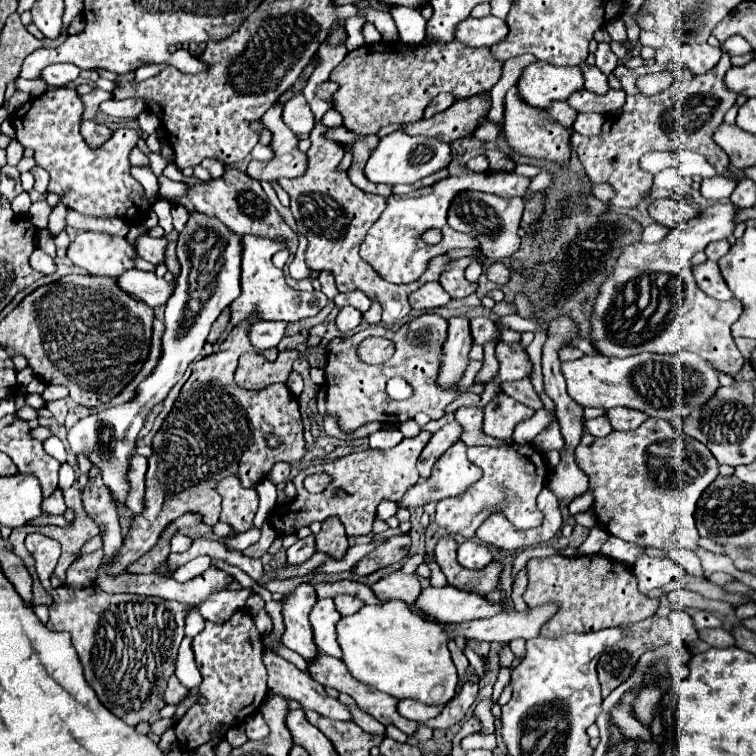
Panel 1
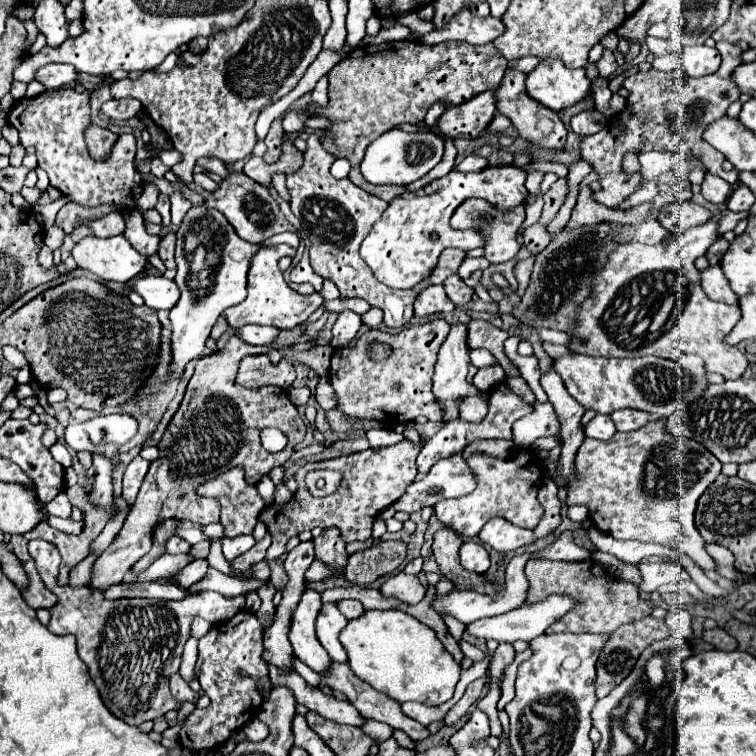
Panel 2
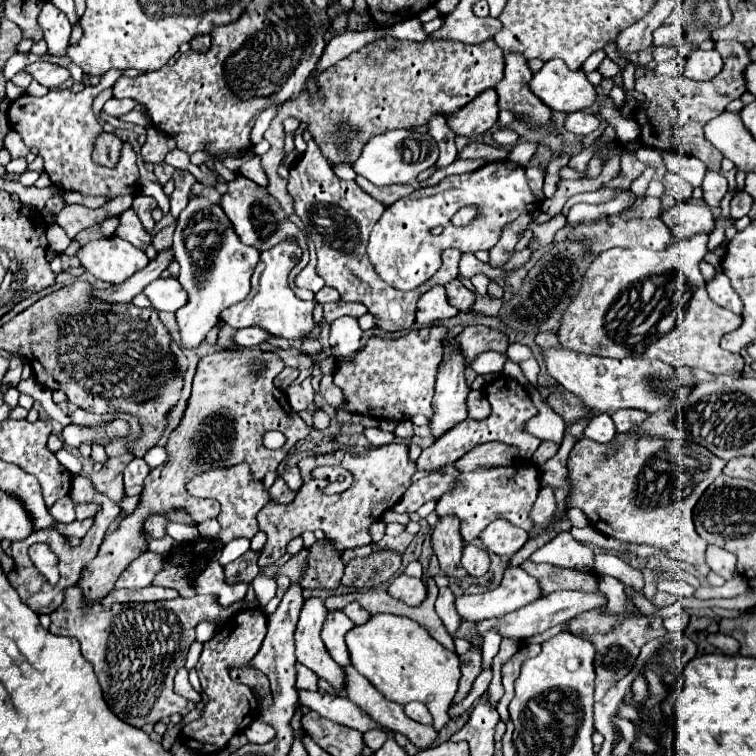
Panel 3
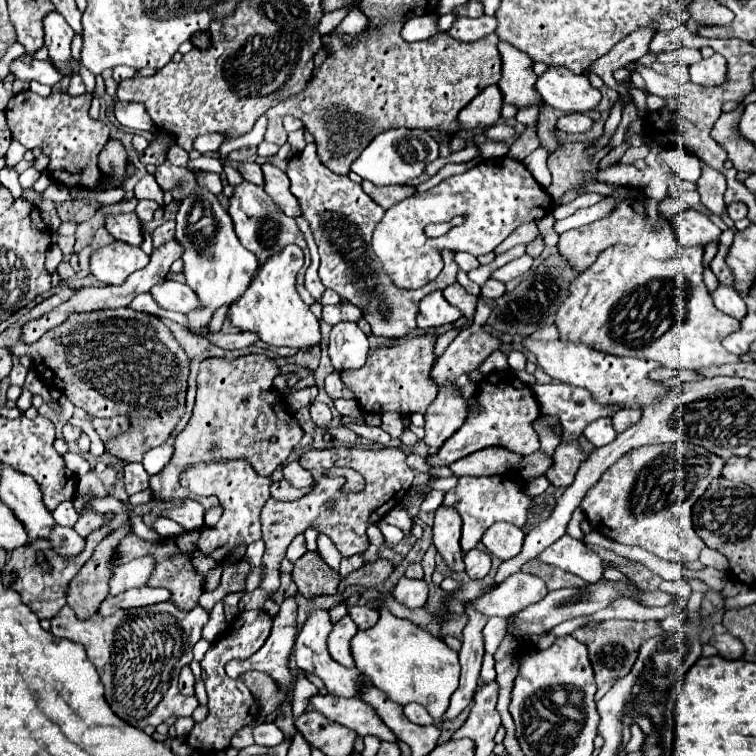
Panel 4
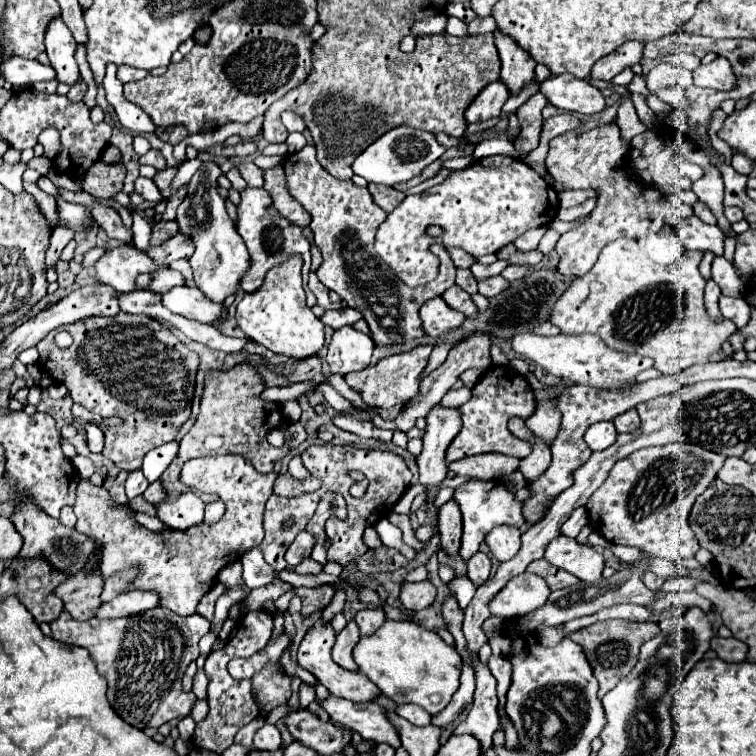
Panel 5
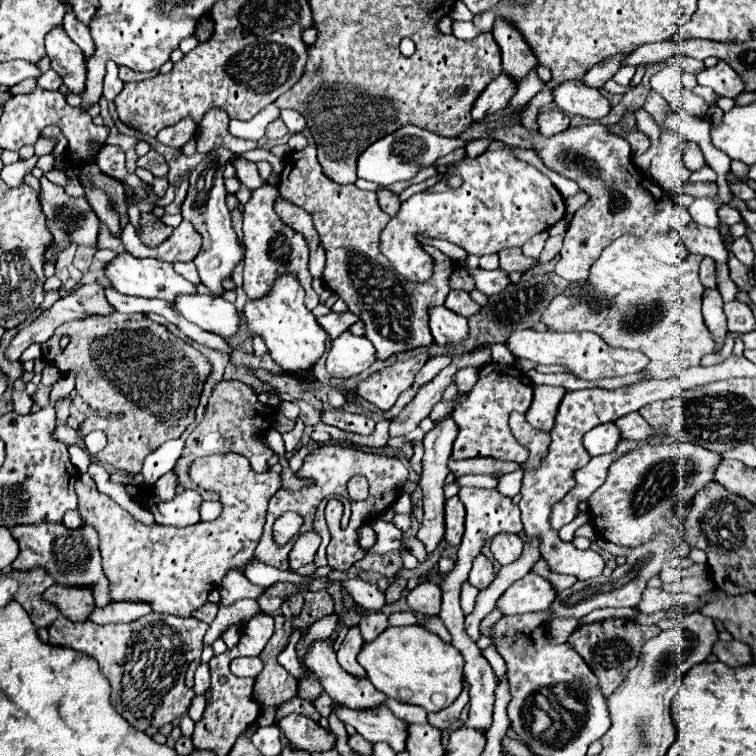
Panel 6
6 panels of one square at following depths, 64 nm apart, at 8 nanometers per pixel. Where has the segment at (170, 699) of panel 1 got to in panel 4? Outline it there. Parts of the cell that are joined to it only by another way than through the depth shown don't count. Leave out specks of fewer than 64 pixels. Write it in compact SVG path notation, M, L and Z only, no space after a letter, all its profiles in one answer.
M184 666L180 670L180 676L178 676L178 690L186 696L194 696L194 676L192 676L192 670L190 666Z

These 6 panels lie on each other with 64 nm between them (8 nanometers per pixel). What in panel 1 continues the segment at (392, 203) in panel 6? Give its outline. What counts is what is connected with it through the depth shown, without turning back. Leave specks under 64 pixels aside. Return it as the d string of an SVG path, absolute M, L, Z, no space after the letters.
M454 40L452 44L444 44L444 48L424 48L424 44L406 46L402 42L378 42L372 46L364 44L358 50L348 52L346 58L332 70L330 80L340 84L334 108L344 116L344 126L352 132L366 134L364 140L352 144L354 160L348 168L352 184L358 186L362 192L388 198L390 186L374 184L364 176L364 166L376 142L374 134L388 124L418 122L424 114L424 108L440 92L452 92L456 100L488 92L498 82L500 72L502 62L492 60L488 48L468 48L458 40Z

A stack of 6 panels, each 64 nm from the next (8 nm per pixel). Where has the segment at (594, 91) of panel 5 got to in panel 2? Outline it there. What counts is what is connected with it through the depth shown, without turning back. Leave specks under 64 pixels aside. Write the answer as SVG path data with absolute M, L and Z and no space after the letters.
M542 60L526 76L526 92L532 100L560 112L584 100L590 92L590 84L584 68L570 70L560 64L560 60Z

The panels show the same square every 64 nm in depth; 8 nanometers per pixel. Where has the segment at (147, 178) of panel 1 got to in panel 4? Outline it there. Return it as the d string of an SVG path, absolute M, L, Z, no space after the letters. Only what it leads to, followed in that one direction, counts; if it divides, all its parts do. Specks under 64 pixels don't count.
M138 200L138 206L136 206L136 214L140 218L142 224L148 224L152 222L152 214L154 210L158 208L158 204L154 200Z

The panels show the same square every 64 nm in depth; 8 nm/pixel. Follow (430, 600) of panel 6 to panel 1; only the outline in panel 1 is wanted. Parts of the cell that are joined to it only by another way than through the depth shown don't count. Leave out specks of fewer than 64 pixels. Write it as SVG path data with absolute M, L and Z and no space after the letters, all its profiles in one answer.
M396 570L396 572L380 578L376 584L370 584L370 590L382 602L398 598L398 600L412 604L422 588L420 588L420 582L414 574L404 574L402 570Z

